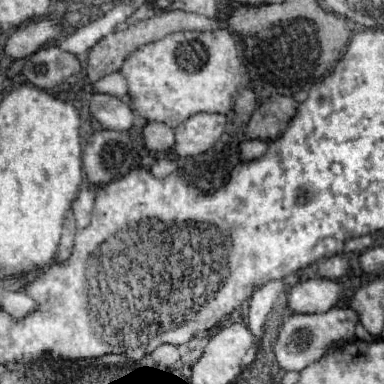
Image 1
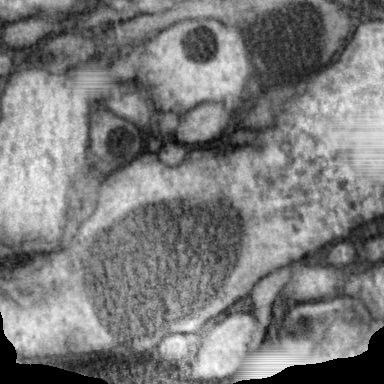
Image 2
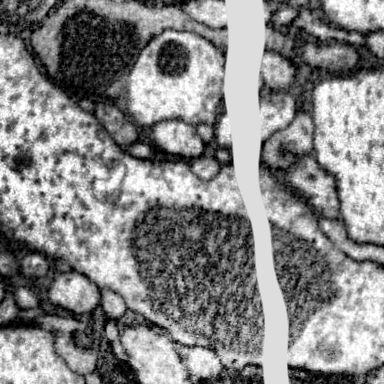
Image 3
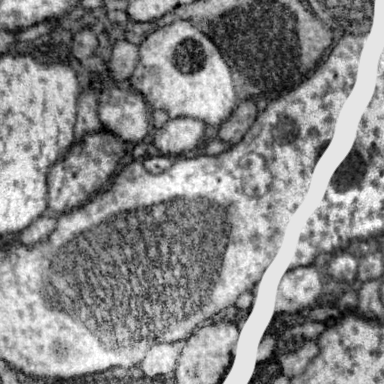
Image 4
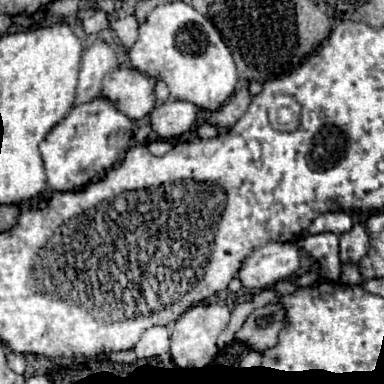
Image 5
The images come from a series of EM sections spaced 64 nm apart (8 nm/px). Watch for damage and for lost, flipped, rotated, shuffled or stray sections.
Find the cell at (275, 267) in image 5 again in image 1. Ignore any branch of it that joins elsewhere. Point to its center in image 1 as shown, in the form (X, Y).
(311, 296)

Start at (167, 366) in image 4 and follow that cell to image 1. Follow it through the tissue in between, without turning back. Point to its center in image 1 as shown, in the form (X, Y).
(166, 356)

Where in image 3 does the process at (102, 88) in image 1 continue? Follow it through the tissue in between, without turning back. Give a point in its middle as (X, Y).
(277, 72)

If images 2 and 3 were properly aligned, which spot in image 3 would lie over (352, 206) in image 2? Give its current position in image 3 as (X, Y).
(23, 219)

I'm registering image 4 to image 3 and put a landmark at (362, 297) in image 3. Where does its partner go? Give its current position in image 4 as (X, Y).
(26, 295)

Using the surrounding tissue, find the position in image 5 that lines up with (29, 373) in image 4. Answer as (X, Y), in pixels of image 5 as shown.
(16, 348)

